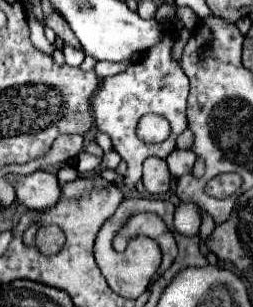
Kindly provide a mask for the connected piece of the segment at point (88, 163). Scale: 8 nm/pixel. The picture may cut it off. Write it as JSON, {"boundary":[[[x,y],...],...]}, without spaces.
{"boundary":[[[81,152],[75,168],[77,168],[77,172],[79,172],[79,174],[85,174],[85,172],[95,170],[99,164],[101,164],[101,158],[95,158],[95,156],[89,156],[87,152]]]}

